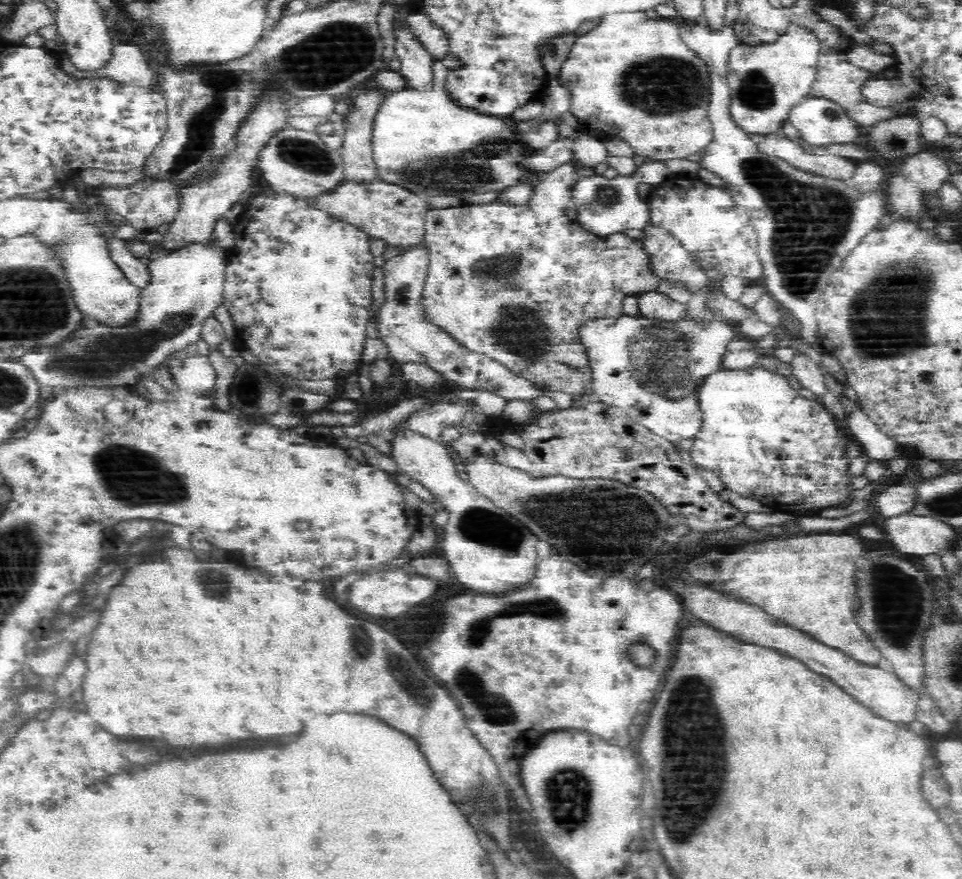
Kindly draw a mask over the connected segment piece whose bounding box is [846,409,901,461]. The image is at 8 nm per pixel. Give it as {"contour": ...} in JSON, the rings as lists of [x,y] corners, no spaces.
{"contour":[[[860,409],[848,414],[846,419],[847,429],[852,433],[852,438],[858,441],[863,454],[875,461],[886,461],[895,457],[900,451],[900,446],[889,438],[865,412]]]}

